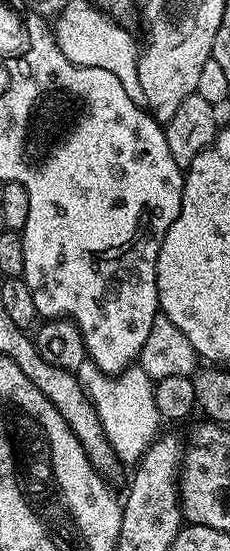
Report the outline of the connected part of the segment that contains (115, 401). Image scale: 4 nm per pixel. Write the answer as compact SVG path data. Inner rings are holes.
M85 360L81 364L78 377L89 400L98 412L102 432L114 448L117 463L135 464L139 462L148 447L156 441L161 433L162 419L154 404L154 392L152 391L154 380L152 377L138 364L127 366L123 372L115 376L104 374L90 360Z

